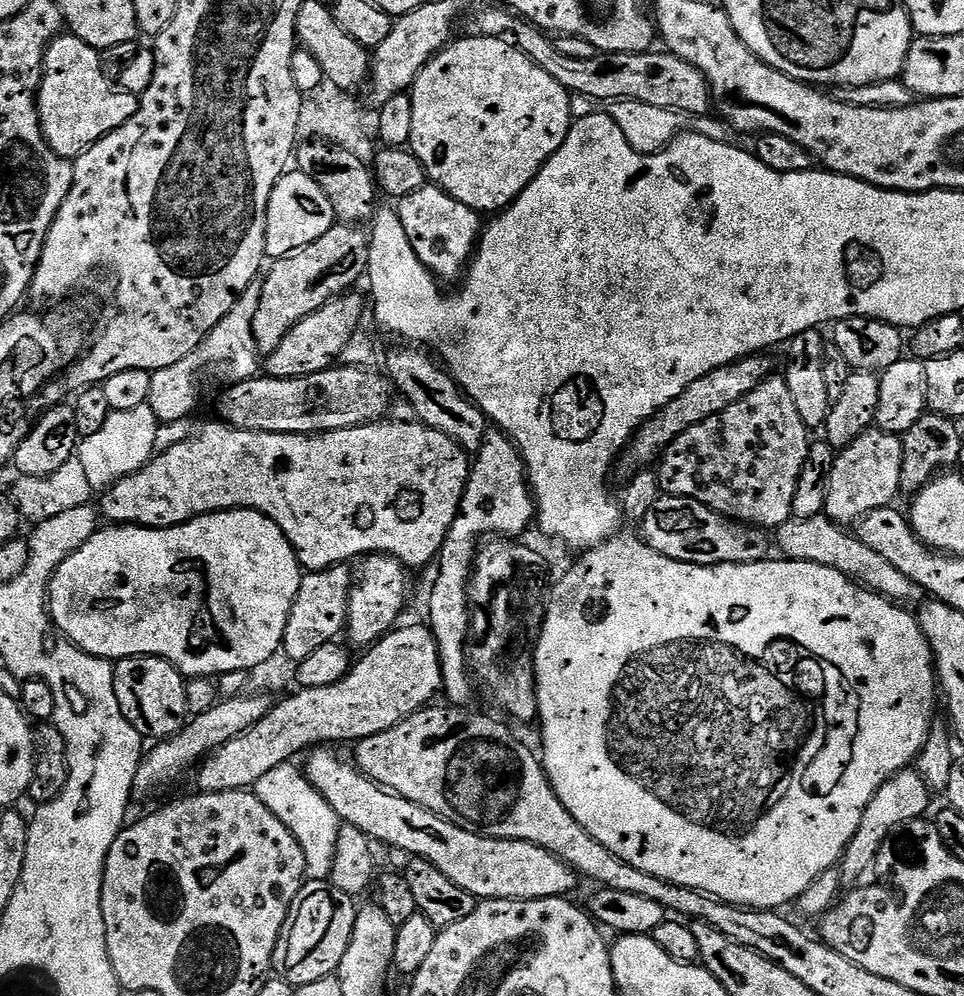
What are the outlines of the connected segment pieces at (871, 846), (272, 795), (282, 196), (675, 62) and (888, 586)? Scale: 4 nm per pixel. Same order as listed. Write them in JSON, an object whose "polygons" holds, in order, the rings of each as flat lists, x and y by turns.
{"polygons":[[[905,770,888,777,886,783,874,794,870,806,866,806,866,814,862,814,858,834,854,834,847,851,844,852,842,869,844,868,845,878,852,880,851,882,859,881,863,877,860,875,863,872,865,875,871,869,878,850,886,843,892,831,906,822,921,819,927,813,924,811,928,808,928,796,930,797,930,790,915,770]],[[293,763,276,766,253,785,252,791,259,801,291,831,302,846,303,857,306,858,308,880,328,880,334,862,334,850,337,849,341,820,335,810,316,790,304,775,303,771]],[[289,170,280,177,270,194,264,251,272,258,285,256,302,246,310,246,310,242,318,242,318,238,322,238,322,234,326,234,335,223,337,219,332,203,322,186,305,172]],[[503,7,484,8,468,24,473,36,507,38,530,59,542,66,572,96,585,96,597,102,610,100,637,100,646,106,658,106,685,117,704,118,713,111,712,91,706,78,690,62,673,56,667,50,646,52,601,52,594,58,570,58,558,50,556,40,535,24]],[[821,514,814,518,790,519,782,527,775,529,774,544,780,547,779,555,785,560,801,560,814,562,822,566,830,566,838,570,849,580,856,581,861,588,870,592,877,592,886,600,893,602,908,602,904,600,921,599,922,593,918,585,910,582,902,570,894,570,886,558,879,556,875,550,870,550,859,538,859,535,850,533,841,525,834,523,827,516]]]}

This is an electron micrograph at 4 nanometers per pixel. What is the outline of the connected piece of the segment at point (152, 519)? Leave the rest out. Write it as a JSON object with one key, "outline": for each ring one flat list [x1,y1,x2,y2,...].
{"outline":[[385,418,375,420,373,424,363,424,353,428,343,428,333,432,295,436,294,434,278,434,277,432,247,432,231,428,229,424,215,422,204,424,195,429,191,436,169,449,161,451,152,457,144,468,128,477,122,478,111,488,107,489,99,498,98,512,105,521,116,526,135,526,137,528,173,528,184,524,195,516,205,516,211,512,222,512,226,508,252,508,269,516,273,522,284,532,290,546,296,551,296,558,300,561,301,569,308,572,320,572,334,564,352,562,355,556,363,557,365,554,383,554,392,556,404,565,405,569,424,568,428,563,435,561,440,554,440,548,450,534,450,526,454,526,454,518,460,512,460,503,464,497,464,487,468,484,470,471,470,456,454,442,454,438,446,438,438,430,426,427,419,422,407,424,404,420]]}

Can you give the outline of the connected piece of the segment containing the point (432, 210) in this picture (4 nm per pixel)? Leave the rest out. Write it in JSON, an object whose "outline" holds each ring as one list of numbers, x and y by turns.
{"outline":[[435,186,414,190,414,194,399,200,398,211,402,230,406,230,406,238,414,254,418,254,433,276,447,282,467,269,482,231,481,213,470,206,462,206,462,202,450,198,450,194]]}

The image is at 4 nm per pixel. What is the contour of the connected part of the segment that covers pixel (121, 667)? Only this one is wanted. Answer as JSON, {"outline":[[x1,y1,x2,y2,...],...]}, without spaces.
{"outline":[[129,656,115,661,112,673,118,706,140,736,159,742,183,730,190,719,186,706,186,678,170,661,160,656]]}

